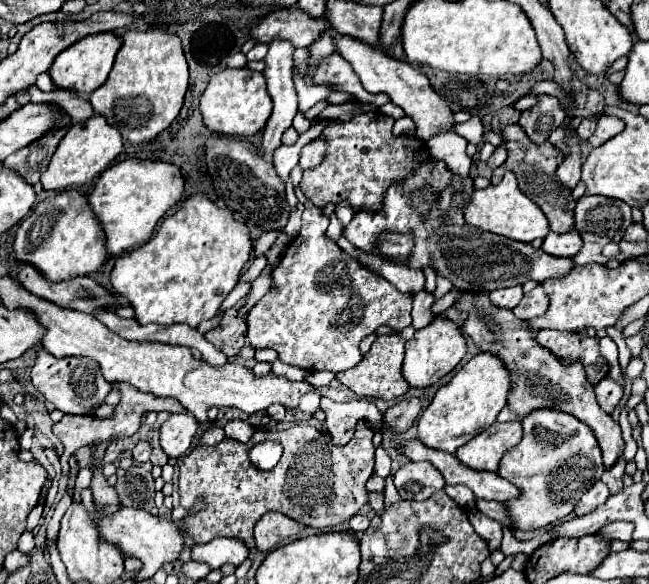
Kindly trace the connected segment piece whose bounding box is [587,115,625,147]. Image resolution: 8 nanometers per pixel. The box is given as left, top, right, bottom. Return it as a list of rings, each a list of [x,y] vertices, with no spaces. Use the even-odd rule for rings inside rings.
[[[601,115],[599,117],[599,123],[597,123],[597,129],[595,133],[587,139],[587,143],[591,147],[597,147],[597,145],[603,145],[607,139],[615,137],[617,133],[621,133],[625,129],[625,123],[617,117],[609,117],[609,115]]]

